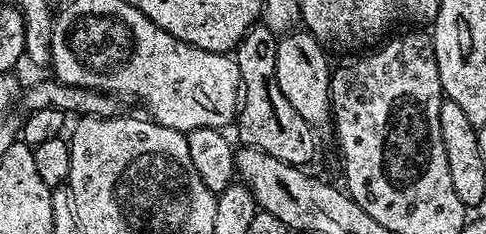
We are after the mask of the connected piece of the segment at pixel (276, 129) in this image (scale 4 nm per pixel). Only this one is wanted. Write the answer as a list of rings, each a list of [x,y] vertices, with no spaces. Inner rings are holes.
[[[255,24],[242,37],[236,47],[236,61],[242,77],[240,91],[240,109],[236,119],[241,145],[251,146],[260,152],[268,152],[268,156],[276,156],[276,160],[286,162],[289,166],[309,167],[314,158],[315,131],[284,100],[284,92],[280,92],[280,84],[276,80],[276,48],[278,38],[268,27]]]

